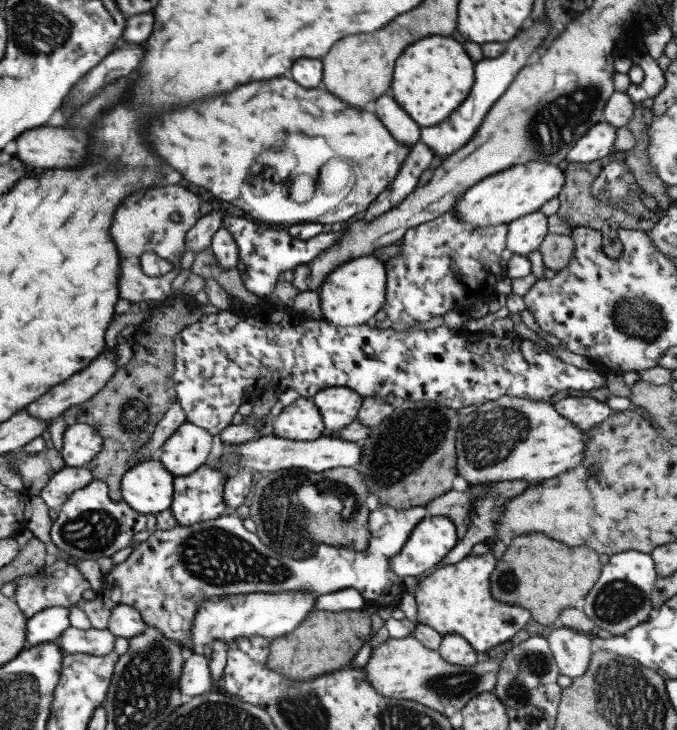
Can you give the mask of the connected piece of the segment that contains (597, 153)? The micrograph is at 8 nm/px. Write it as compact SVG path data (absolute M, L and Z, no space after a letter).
M606 122L592 126L568 151L566 159L572 162L594 162L604 158L613 150L616 130L618 129Z

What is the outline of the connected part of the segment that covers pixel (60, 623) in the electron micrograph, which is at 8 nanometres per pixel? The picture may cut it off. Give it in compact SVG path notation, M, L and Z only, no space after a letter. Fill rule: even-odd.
M64 606L46 608L27 620L27 647L36 646L43 642L52 642L71 625L70 609Z

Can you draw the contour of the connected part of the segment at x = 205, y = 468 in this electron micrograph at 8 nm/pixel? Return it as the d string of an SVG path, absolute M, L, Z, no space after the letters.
M205 464L188 476L175 477L170 510L178 521L178 525L188 526L202 521L211 521L227 514L229 509L224 498L224 489L228 479L223 472Z

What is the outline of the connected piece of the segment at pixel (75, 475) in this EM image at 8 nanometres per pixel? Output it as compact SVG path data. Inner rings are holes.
M91 466L68 467L58 469L39 494L49 508L60 510L66 499L79 488L94 481Z

